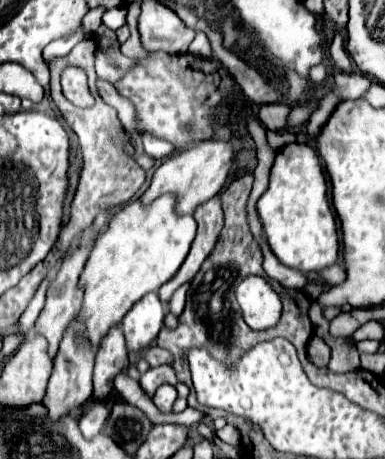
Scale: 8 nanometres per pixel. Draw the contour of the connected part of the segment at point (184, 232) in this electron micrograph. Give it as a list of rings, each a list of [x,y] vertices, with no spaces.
[[[170,193],[152,203],[130,201],[114,213],[108,229],[96,239],[80,277],[80,285],[84,287],[82,317],[88,339],[94,345],[100,343],[110,327],[122,321],[136,301],[150,291],[158,291],[184,263],[196,235],[196,221],[192,215],[178,215],[174,211],[175,202],[175,195]]]

